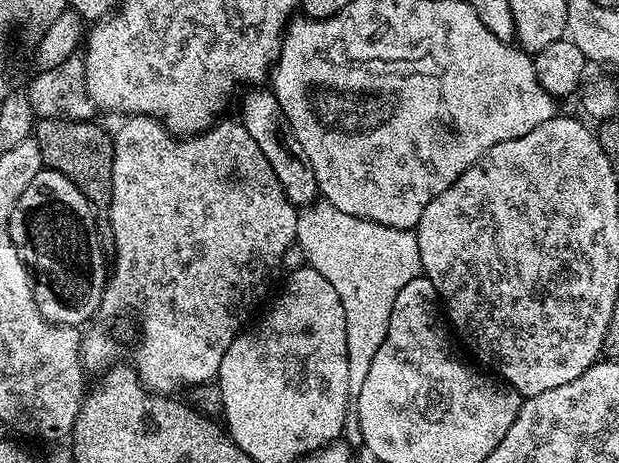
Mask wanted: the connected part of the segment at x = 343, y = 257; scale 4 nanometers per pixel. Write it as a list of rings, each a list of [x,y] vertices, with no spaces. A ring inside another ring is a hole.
[[[317,201],[297,214],[295,246],[302,249],[305,264],[318,269],[334,285],[338,301],[342,301],[342,313],[346,313],[348,393],[354,397],[362,393],[374,356],[386,341],[394,297],[407,283],[421,278],[416,232],[350,217],[350,213],[334,209],[334,205]]]

